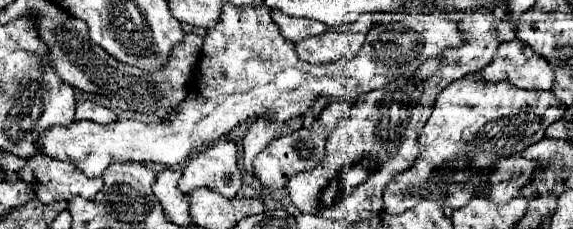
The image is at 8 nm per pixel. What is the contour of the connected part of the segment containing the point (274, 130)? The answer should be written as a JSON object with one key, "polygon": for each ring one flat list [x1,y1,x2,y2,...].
{"polygon":[[294,118,294,120,288,120,288,122,268,122,268,120,256,120,246,136,242,138,242,148,244,148,244,156,242,156,242,162,244,162,244,170,246,172,254,172,254,158,258,156,258,152,262,152,262,148,266,148,266,144,272,140,272,138,278,138,278,136,286,136,294,130,302,128,302,118]]}

